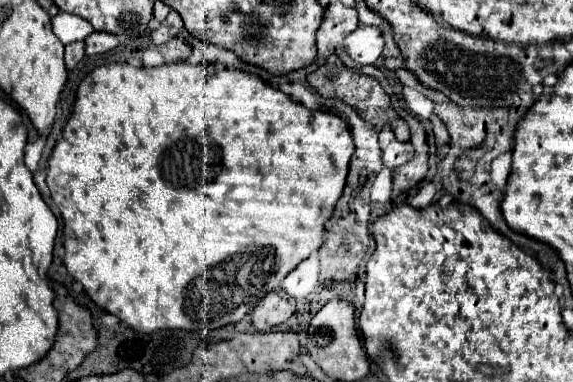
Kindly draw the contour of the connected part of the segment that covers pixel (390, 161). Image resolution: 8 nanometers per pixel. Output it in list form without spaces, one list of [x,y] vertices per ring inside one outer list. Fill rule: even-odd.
[[[383,127],[379,131],[379,145],[383,149],[383,163],[389,169],[397,169],[397,165],[403,165],[403,163],[411,161],[413,155],[415,155],[413,145],[409,141],[407,143],[397,141],[391,127]]]

